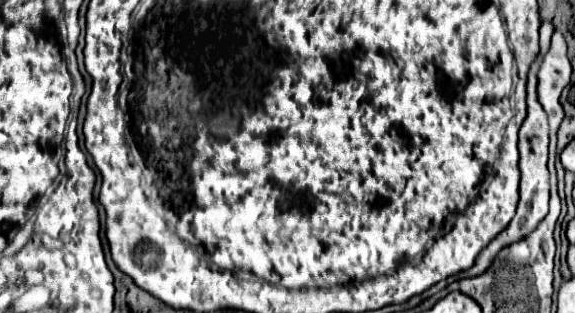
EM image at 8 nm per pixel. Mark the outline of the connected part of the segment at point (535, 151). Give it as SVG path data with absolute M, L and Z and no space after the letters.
M544 21L542 23L542 27L540 27L540 53L538 53L538 59L534 61L534 65L532 65L532 71L530 71L530 77L528 77L528 117L526 117L526 121L522 123L522 129L520 129L520 143L518 143L518 149L520 149L520 171L522 171L522 181L520 181L520 203L518 203L518 211L516 211L516 215L514 215L514 219L512 219L512 223L504 229L504 231L500 231L500 235L478 255L478 259L476 259L476 263L468 269L468 271L462 271L462 273L458 273L458 275L454 275L454 277L448 277L446 281L442 281L442 283L438 283L436 287L432 287L432 293L436 293L436 291L440 291L440 289L444 289L448 283L452 283L452 281L456 281L456 279L462 279L462 277L476 277L476 275L482 275L488 267L490 267L490 263L492 263L492 259L496 257L496 253L500 251L500 249L504 249L504 247L508 247L508 245L512 245L512 243L516 243L516 241L520 241L524 235L528 235L530 231L534 231L536 229L536 225L546 217L546 213L548 213L548 197L550 197L550 183L548 183L548 167L546 167L546 161L548 161L548 131L550 131L550 127L548 127L548 117L546 117L546 111L544 111L544 107L538 103L538 93L536 93L536 71L540 69L540 61L542 61L542 57L546 55L546 51L548 51L548 47L550 47L550 37L552 37L552 33L554 33L554 27L552 27L552 23L548 23L548 21Z

